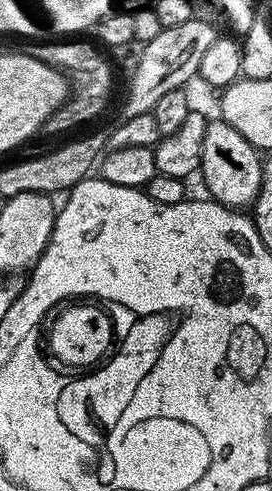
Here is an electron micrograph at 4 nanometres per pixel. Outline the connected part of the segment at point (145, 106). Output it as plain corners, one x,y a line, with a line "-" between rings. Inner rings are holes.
195,17
184,21
184,25
175,25
172,29
163,27
161,33
147,43
141,44
138,64
130,75
130,84
126,87
126,104
120,113
122,119
140,117
140,113
151,113
160,97
178,88
185,88
189,79
197,76
200,61
204,53
220,37
206,19

